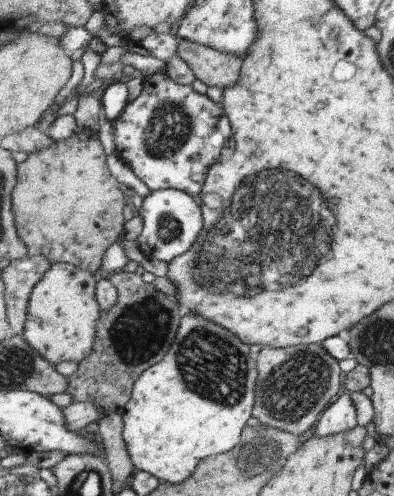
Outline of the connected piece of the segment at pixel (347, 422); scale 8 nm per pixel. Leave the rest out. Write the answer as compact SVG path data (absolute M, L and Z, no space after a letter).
M347 390L336 400L335 404L324 412L320 423L312 435L328 437L343 431L356 429L359 425L357 409L350 392Z

